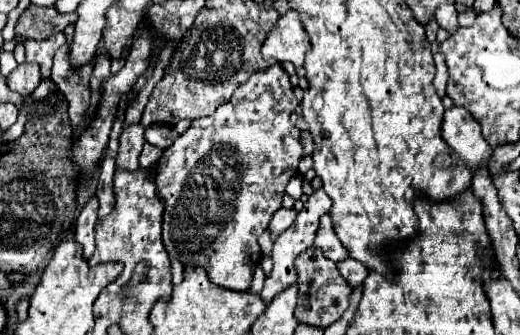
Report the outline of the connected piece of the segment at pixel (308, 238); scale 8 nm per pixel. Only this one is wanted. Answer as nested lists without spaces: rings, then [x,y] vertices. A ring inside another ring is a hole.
[[[313,191],[313,195],[309,195],[309,199],[305,201],[303,209],[297,213],[293,225],[289,229],[285,229],[277,239],[275,239],[275,245],[273,245],[273,271],[271,275],[265,279],[265,287],[261,291],[261,297],[265,303],[271,303],[271,299],[283,291],[287,285],[295,283],[295,257],[299,257],[301,251],[313,247],[313,241],[315,241],[315,229],[319,227],[319,217],[329,213],[331,211],[331,199],[323,193],[323,191]]]

